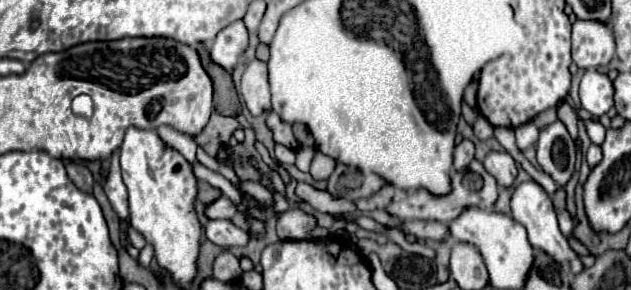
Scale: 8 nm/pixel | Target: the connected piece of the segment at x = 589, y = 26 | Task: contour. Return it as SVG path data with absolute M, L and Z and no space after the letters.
M575 20L573 22L573 62L579 68L607 66L615 54L615 40L609 24L599 20Z

